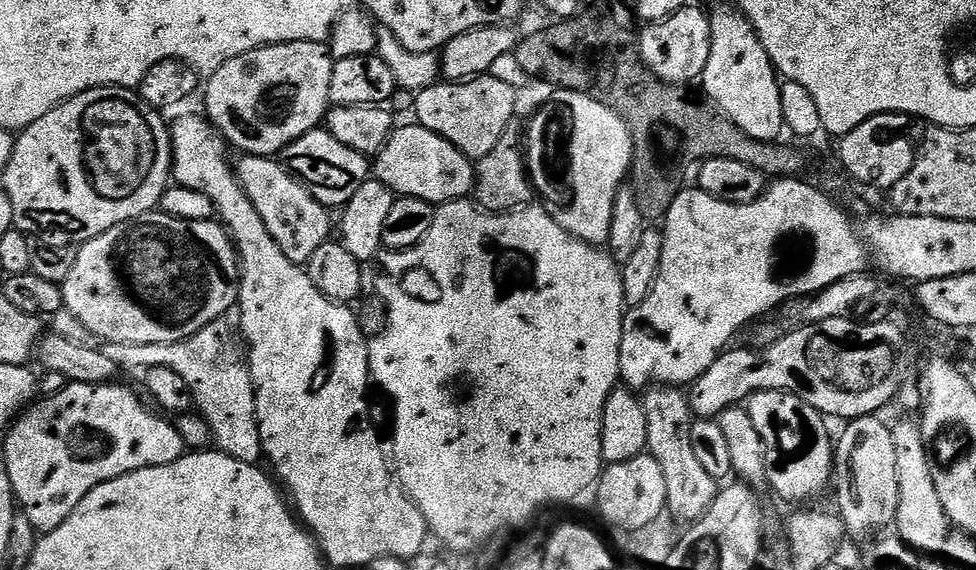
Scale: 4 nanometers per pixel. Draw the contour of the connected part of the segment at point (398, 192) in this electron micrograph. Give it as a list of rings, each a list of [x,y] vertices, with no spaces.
[[[411,122],[405,128],[397,127],[392,137],[385,142],[382,150],[374,157],[375,179],[382,181],[396,196],[422,198],[433,206],[448,204],[452,200],[462,200],[473,195],[476,186],[476,164],[462,150],[455,148],[446,138],[426,130],[418,122]]]

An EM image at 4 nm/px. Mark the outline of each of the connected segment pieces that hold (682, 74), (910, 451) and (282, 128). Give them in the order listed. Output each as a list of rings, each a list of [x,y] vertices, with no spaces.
[[[689,6],[670,14],[662,22],[643,25],[638,32],[640,57],[645,66],[666,84],[691,85],[691,80],[699,81],[706,70],[710,58],[709,13],[700,8]]]
[[[915,419],[900,420],[891,425],[894,434],[894,451],[898,461],[898,514],[894,525],[901,540],[917,553],[943,553],[944,543],[950,531],[948,515],[942,510],[938,490],[934,487],[934,474],[930,474],[930,462],[922,438],[922,430]]]
[[[305,40],[265,44],[226,61],[207,77],[203,111],[212,127],[233,149],[269,158],[302,138],[302,134],[321,127],[332,104],[330,78],[334,56],[328,53],[328,47],[327,43]]]

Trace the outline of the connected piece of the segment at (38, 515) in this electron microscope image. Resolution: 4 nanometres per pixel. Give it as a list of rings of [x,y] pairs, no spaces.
[[[69,382],[61,392],[44,396],[25,407],[7,429],[4,437],[8,437],[4,440],[2,458],[6,462],[12,494],[19,511],[30,522],[30,526],[34,526],[37,534],[58,530],[58,526],[62,526],[62,522],[70,518],[74,506],[78,506],[78,502],[82,502],[82,498],[86,498],[86,494],[90,494],[90,490],[94,490],[102,482],[110,482],[134,470],[166,466],[185,455],[184,439],[178,434],[175,423],[153,411],[130,389],[116,383]]]

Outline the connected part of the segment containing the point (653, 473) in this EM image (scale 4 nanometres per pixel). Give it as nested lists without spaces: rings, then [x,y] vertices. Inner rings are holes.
[[[641,454],[621,464],[607,465],[601,471],[600,479],[595,485],[596,504],[600,512],[612,524],[620,528],[639,530],[650,526],[650,522],[661,519],[665,515],[666,477],[662,474],[662,466],[652,456]]]

